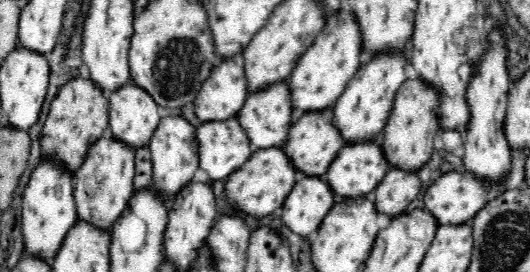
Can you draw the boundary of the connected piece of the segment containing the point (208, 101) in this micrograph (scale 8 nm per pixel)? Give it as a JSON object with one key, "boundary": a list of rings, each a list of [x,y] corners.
{"boundary":[[[221,62],[193,100],[195,118],[204,125],[236,118],[248,97],[241,74],[242,62]]]}

